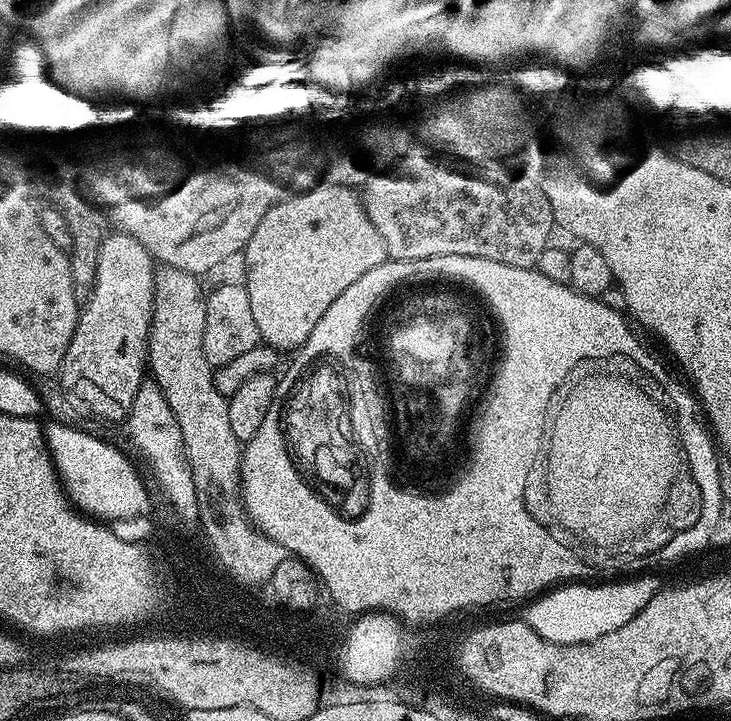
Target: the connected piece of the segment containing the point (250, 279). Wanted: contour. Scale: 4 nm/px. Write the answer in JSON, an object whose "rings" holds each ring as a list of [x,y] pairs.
{"rings":[[[317,183],[311,188],[297,191],[297,196],[285,195],[277,200],[266,218],[258,222],[258,230],[254,230],[254,235],[242,253],[242,261],[248,267],[248,273],[242,280],[250,294],[254,326],[258,326],[258,334],[267,347],[284,354],[302,347],[306,338],[314,335],[314,326],[318,326],[322,314],[330,310],[334,298],[338,298],[342,290],[358,282],[362,274],[374,270],[374,266],[386,258],[382,234],[374,230],[374,222],[370,222],[364,211],[361,193],[346,184],[327,183]]]}

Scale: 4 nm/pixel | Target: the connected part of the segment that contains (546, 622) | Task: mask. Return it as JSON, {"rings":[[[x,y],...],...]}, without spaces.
{"rings":[[[654,572],[605,582],[568,582],[535,597],[529,603],[524,621],[546,641],[581,644],[610,634],[630,622],[663,587],[664,581]]]}

